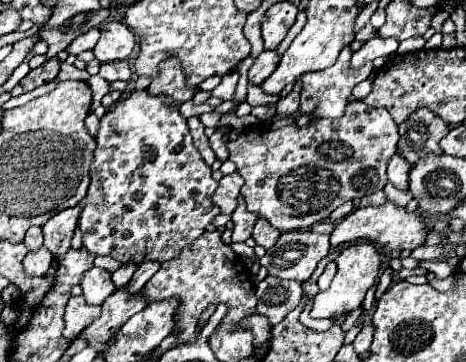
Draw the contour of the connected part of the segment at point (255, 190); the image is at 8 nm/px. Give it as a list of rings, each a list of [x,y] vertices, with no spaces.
[[[352,100],[346,106],[342,118],[318,120],[304,128],[298,128],[296,124],[280,130],[248,128],[240,134],[238,140],[228,142],[228,150],[230,160],[238,166],[238,172],[244,178],[242,196],[246,198],[248,210],[258,212],[280,232],[288,232],[308,230],[312,224],[328,218],[330,212],[340,204],[368,196],[376,190],[384,190],[388,182],[386,166],[390,158],[396,154],[398,138],[398,126],[386,108],[374,108],[366,106],[360,100]]]

